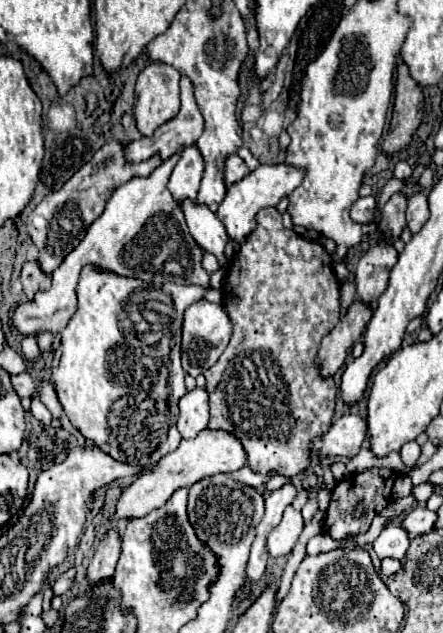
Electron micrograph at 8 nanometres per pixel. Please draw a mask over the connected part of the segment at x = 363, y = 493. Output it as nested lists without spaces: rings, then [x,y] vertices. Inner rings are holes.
[[[366,469],[358,475],[350,475],[348,479],[340,481],[332,491],[332,503],[326,511],[326,531],[332,539],[346,539],[350,535],[366,533],[374,515],[386,509],[388,499],[392,495],[392,485],[400,477],[398,471],[392,469]]]

